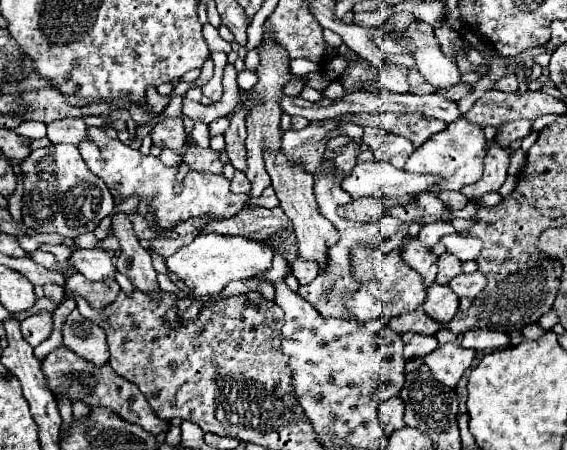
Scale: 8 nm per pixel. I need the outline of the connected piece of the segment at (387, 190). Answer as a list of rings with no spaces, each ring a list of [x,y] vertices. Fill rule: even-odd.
[[[362,162],[344,180],[342,190],[346,190],[352,200],[372,196],[372,198],[396,198],[414,192],[426,192],[434,176],[406,176],[406,172],[394,168],[386,162]]]

